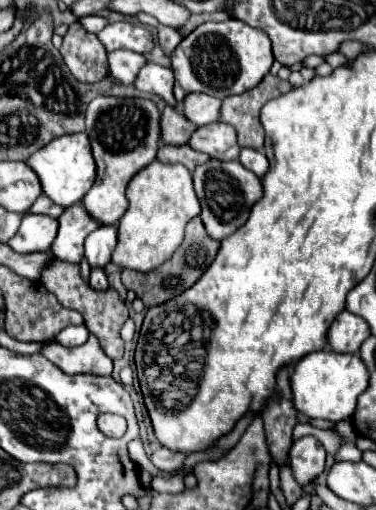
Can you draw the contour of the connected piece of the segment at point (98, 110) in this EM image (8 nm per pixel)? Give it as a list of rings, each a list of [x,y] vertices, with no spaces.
[[[101,95],[89,103],[85,125],[93,147],[93,157],[97,161],[97,181],[81,203],[97,223],[115,225],[127,209],[127,183],[157,155],[159,111],[149,99],[117,99]]]

